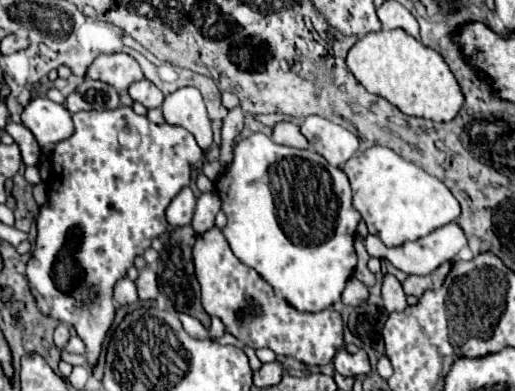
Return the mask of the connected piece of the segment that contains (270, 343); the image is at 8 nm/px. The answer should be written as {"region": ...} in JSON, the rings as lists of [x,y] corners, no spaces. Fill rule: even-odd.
{"region":[[[215,220],[215,226],[209,232],[203,232],[197,236],[197,242],[193,246],[193,262],[195,262],[195,277],[201,286],[201,302],[209,316],[217,316],[223,320],[229,334],[233,334],[237,340],[245,342],[251,348],[269,348],[277,356],[293,356],[305,364],[327,364],[333,360],[339,346],[343,346],[343,320],[341,314],[333,308],[327,308],[317,314],[303,314],[289,304],[281,302],[273,288],[249,266],[245,266],[229,248],[229,242],[223,236],[223,220]]]}

